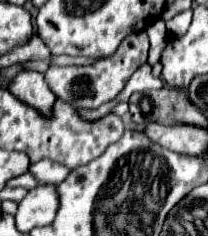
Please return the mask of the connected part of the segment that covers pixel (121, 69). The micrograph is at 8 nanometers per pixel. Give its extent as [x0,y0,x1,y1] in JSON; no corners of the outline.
[45,32,149,110]

